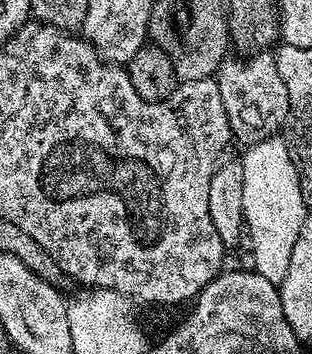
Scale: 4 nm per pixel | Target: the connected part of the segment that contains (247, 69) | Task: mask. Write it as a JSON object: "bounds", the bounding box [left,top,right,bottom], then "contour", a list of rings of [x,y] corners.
{"bounds":[217,52,289,147],"contour":[[[274,52],[252,53],[235,60],[239,61],[228,59],[219,66],[217,80],[221,91],[221,103],[225,103],[225,115],[229,119],[231,136],[236,142],[240,141],[240,146],[246,147],[276,136],[284,128],[289,111],[289,91],[281,79],[281,71],[277,71]]]}

